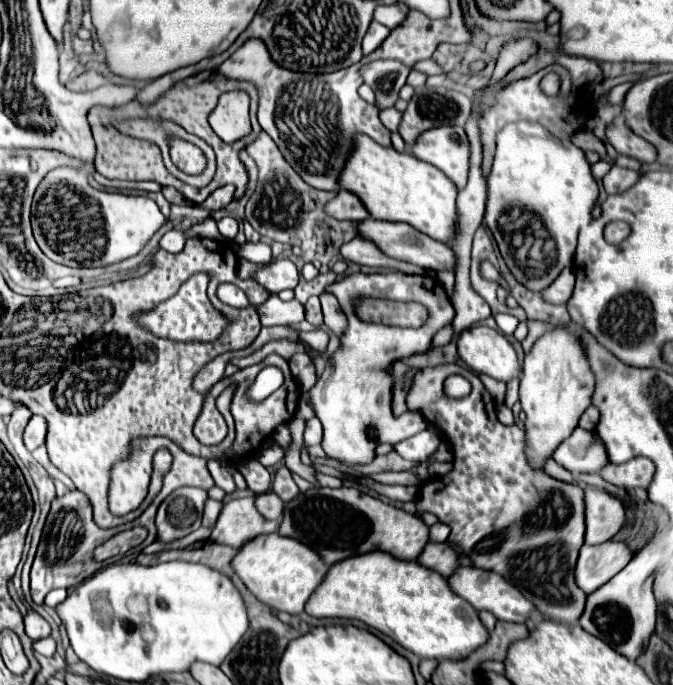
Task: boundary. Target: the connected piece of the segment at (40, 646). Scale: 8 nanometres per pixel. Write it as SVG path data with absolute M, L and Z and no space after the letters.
M42 638L42 640L34 642L34 650L42 656L52 656L54 648L56 648L56 642L52 638Z

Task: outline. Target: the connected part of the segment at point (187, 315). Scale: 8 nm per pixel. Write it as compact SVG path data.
M196 274L188 282L182 284L180 292L160 304L156 310L148 314L140 314L136 320L138 324L144 324L150 332L156 332L159 337L169 338L176 341L202 341L210 342L216 340L228 325L228 320L220 314L208 300L206 296L206 286L208 286L208 276L206 274Z

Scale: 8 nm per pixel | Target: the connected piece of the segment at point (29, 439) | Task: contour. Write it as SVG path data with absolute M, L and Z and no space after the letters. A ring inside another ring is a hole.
M32 416L26 432L24 432L24 442L28 450L34 450L46 442L46 420L42 416Z

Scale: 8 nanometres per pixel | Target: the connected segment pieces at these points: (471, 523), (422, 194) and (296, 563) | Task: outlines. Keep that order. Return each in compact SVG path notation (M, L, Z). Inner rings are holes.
M438 364L418 372L414 386L408 392L408 408L422 412L430 424L440 426L454 452L454 470L448 474L450 482L440 482L442 486L424 484L420 488L420 498L416 500L416 514L432 512L438 516L440 522L450 526L448 544L460 546L476 568L496 572L512 586L520 588L520 592L524 592L524 596L528 596L528 600L532 600L550 620L574 624L580 618L586 600L586 594L582 594L572 580L572 568L578 550L584 544L584 490L578 484L556 480L544 470L534 470L526 456L526 432L518 426L504 426L496 418L496 404L480 378L458 364ZM452 374L470 380L470 396L460 400L444 396L442 384Z
M368 136L356 138L356 152L348 158L348 168L340 176L340 186L358 194L376 220L404 222L418 232L448 244L456 236L458 208L456 208L456 186L444 176L442 170L420 162L416 156L384 148Z
M278 532L268 536L258 536L256 540L244 544L244 548L234 556L232 568L260 602L288 614L304 612L308 598L312 596L314 588L322 584L328 572L328 566L320 560L320 556L316 556L316 552L312 552L298 540L280 536Z

